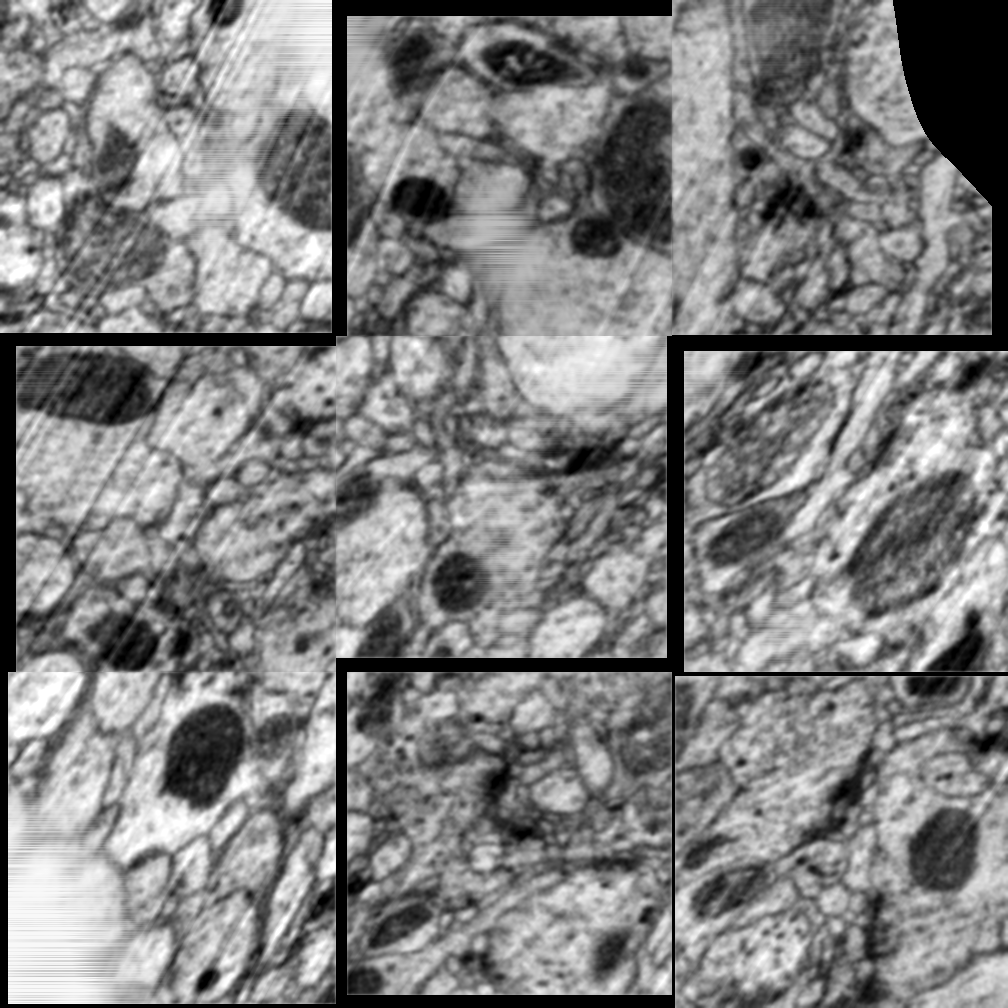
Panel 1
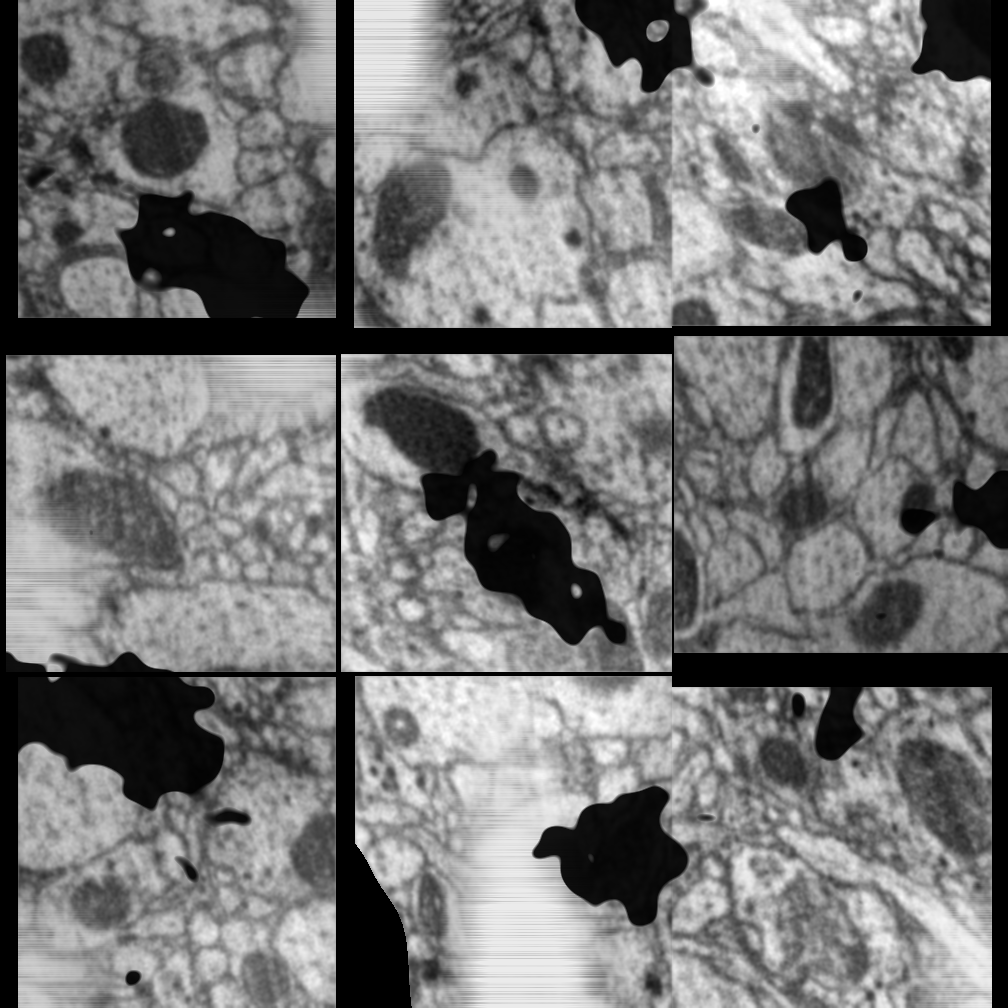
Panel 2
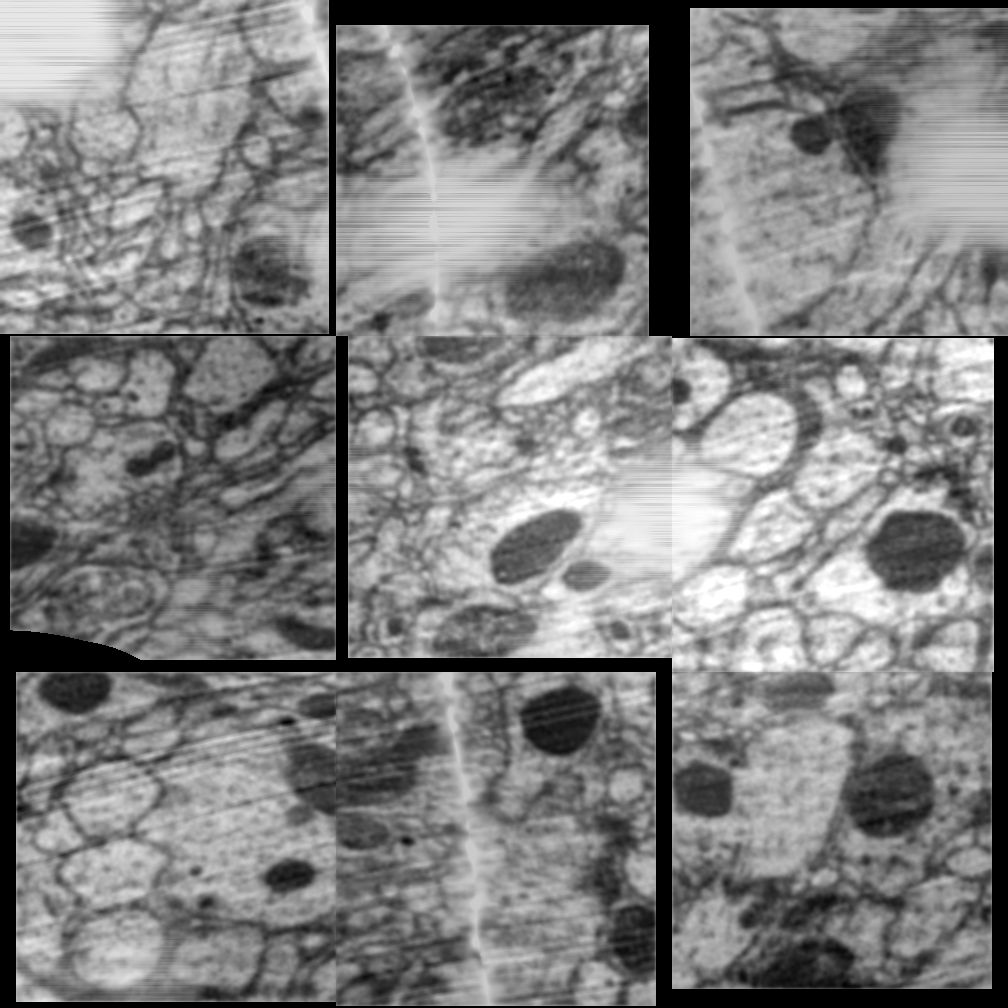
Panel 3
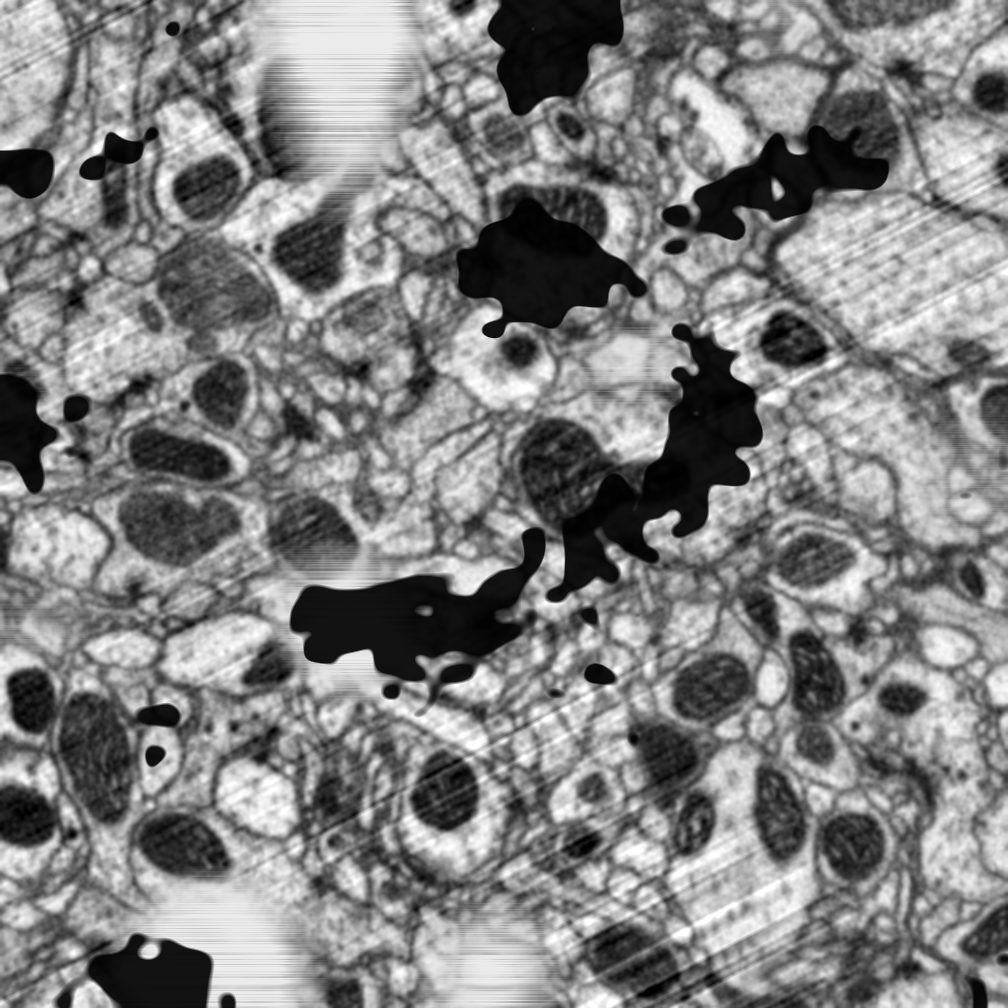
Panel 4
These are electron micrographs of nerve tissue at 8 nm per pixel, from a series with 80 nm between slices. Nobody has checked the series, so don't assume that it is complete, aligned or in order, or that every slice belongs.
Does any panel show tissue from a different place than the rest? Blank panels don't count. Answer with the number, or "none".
4

